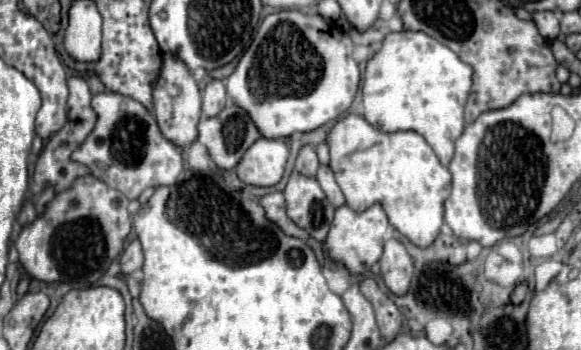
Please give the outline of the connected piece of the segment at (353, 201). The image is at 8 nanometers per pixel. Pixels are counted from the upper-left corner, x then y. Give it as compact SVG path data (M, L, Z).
M346 115L330 129L326 143L330 147L330 169L334 171L334 177L346 197L346 203L354 211L362 211L374 203L382 203L384 211L388 213L390 225L396 227L414 245L428 247L436 239L444 221L442 205L450 193L450 171L438 161L436 153L420 133L416 131L384 133L372 127L362 115Z

